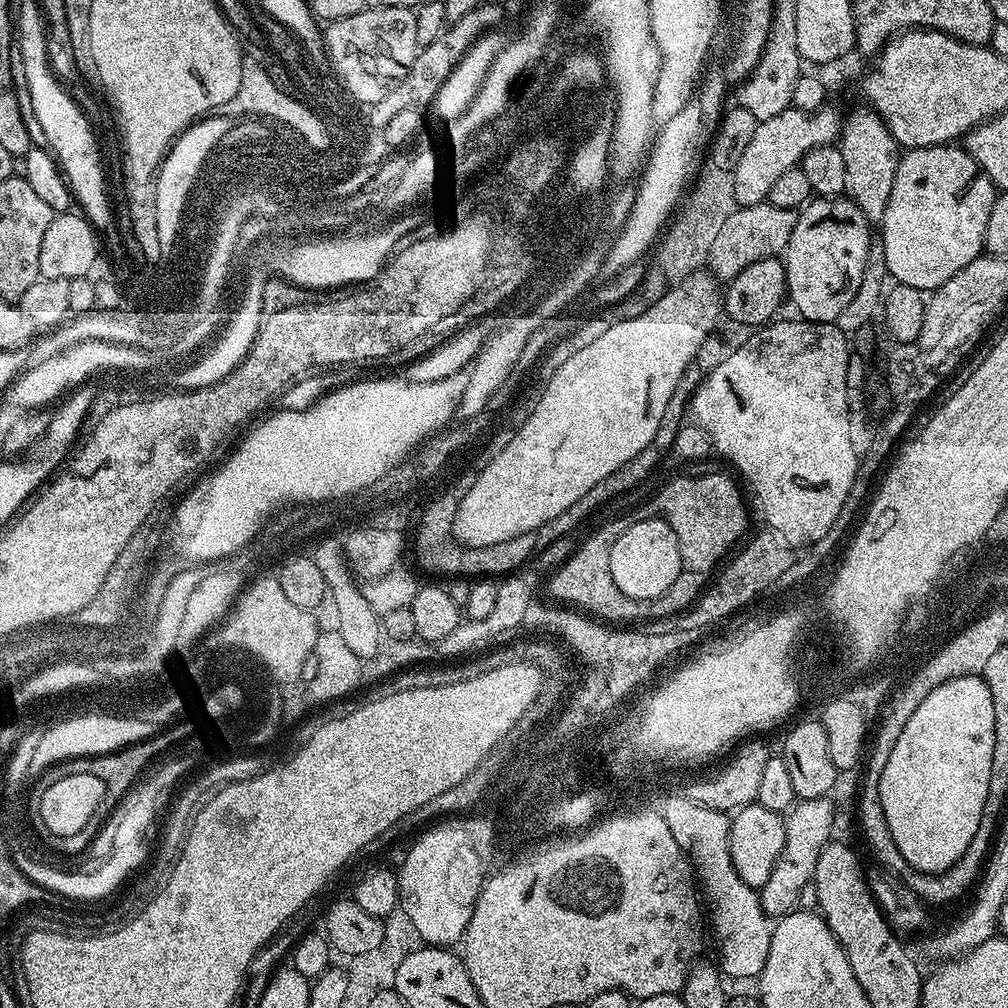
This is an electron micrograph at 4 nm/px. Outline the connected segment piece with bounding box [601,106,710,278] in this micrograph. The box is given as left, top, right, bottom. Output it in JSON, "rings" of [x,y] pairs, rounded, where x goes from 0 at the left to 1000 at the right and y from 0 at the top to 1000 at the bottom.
{"rings":[[[684,105],[681,117],[672,120],[669,133],[660,134],[642,156],[638,177],[632,184],[627,210],[604,241],[606,244],[597,256],[596,269],[600,275],[607,276],[624,263],[636,259],[650,243],[682,188],[681,181],[691,174],[698,150],[704,141],[698,135],[698,123],[694,123],[694,119],[698,119],[698,111]]]}

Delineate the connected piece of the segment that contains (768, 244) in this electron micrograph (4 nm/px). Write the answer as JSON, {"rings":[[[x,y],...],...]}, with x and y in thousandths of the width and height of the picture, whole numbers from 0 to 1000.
{"rings":[[[764,201],[744,202],[731,205],[720,220],[716,220],[716,228],[712,228],[712,236],[708,236],[708,244],[704,245],[702,256],[702,266],[711,279],[721,280],[729,276],[736,268],[740,268],[742,262],[747,262],[753,258],[759,258],[765,254],[773,255],[778,249],[778,245],[784,240],[784,232],[788,232],[790,215],[792,213],[789,206],[773,206]]]}

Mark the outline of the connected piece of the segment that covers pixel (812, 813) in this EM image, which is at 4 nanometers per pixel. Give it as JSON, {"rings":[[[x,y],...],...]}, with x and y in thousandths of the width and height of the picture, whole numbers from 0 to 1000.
{"rings":[[[821,792],[813,794],[795,794],[786,799],[778,810],[780,831],[764,871],[753,881],[756,903],[764,911],[781,909],[794,896],[794,886],[801,877],[807,876],[815,843],[826,832],[825,815],[829,810],[825,807],[826,795]]]}

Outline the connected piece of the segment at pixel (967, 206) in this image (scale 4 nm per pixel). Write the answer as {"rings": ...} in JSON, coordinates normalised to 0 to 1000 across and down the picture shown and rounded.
{"rings":[[[943,142],[922,147],[903,147],[894,154],[891,173],[887,173],[887,188],[879,200],[879,212],[871,223],[871,238],[877,241],[877,262],[889,282],[907,284],[918,292],[934,286],[966,256],[977,249],[978,220],[986,204],[990,188],[980,174],[966,161],[955,146]]]}

